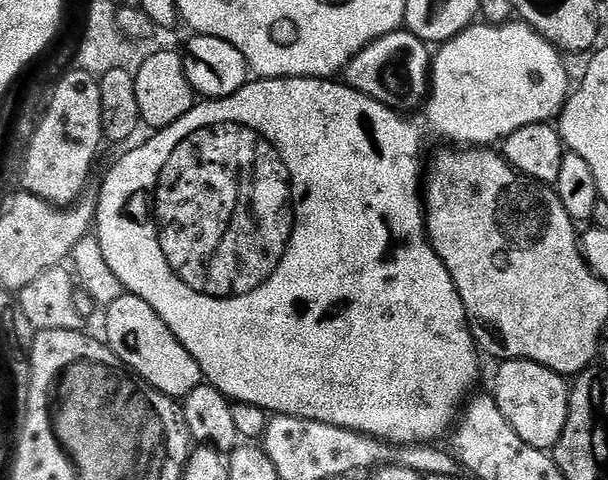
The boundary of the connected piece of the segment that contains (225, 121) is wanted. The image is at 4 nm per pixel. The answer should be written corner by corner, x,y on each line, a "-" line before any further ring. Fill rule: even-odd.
520,20
480,25
469,25
449,41
440,43
438,50
441,51
436,51
432,55
431,89
428,91
428,97
423,103
425,115
422,116
421,123
408,122
405,119
408,117
402,111
387,107
380,103
379,100
372,99
369,95
360,94
341,80
330,80
328,78
257,78
256,80
250,80
246,86
239,88
239,92
235,92
231,96
216,100
205,100
200,104
195,104
191,108
191,112
187,112
187,116
175,120
175,124
171,124
166,130
156,131
152,136
149,136
153,138
147,139
142,146
137,146
134,150
127,151
106,172
105,179
101,182
101,195
95,198
97,207
95,236
103,248
103,256
110,266
111,272
115,272
115,276
119,276
122,287
128,293
147,300
147,304
151,304
151,308
155,308
155,312
159,312
163,324
167,324
167,328
171,328
171,332
175,332
179,344
183,344
183,348
187,348
187,352
191,352
191,356
195,356
195,364
199,364
202,379
208,385
219,388
219,392
223,392
226,398
233,402
255,404
270,415
282,414
283,416
295,416
303,420
319,420
323,424
335,424
339,428
347,428
351,432
359,432
372,438
381,438
384,442
392,442
394,444
433,444
441,440
437,438
443,437
445,433
446,437
454,429
467,399
474,393
473,385
476,384
477,377
481,374
481,362
477,359
479,347
474,342
473,334
469,330
470,321
465,316
463,300
451,280
451,272
447,272
443,260
439,260
435,248
430,244
429,231
425,229
425,208
422,198
423,158
421,162
421,149
425,146
425,137
430,134
433,138
442,138
445,141
442,143
452,144
457,148
489,148
494,144
500,143
507,136
511,136
511,132
515,132
527,124
552,123
560,115
562,108
565,106
565,101
569,99
571,93
569,70
565,67
564,60
566,61
566,59
563,57
562,51
558,50
556,46
552,46
537,30
533,30
526,22

